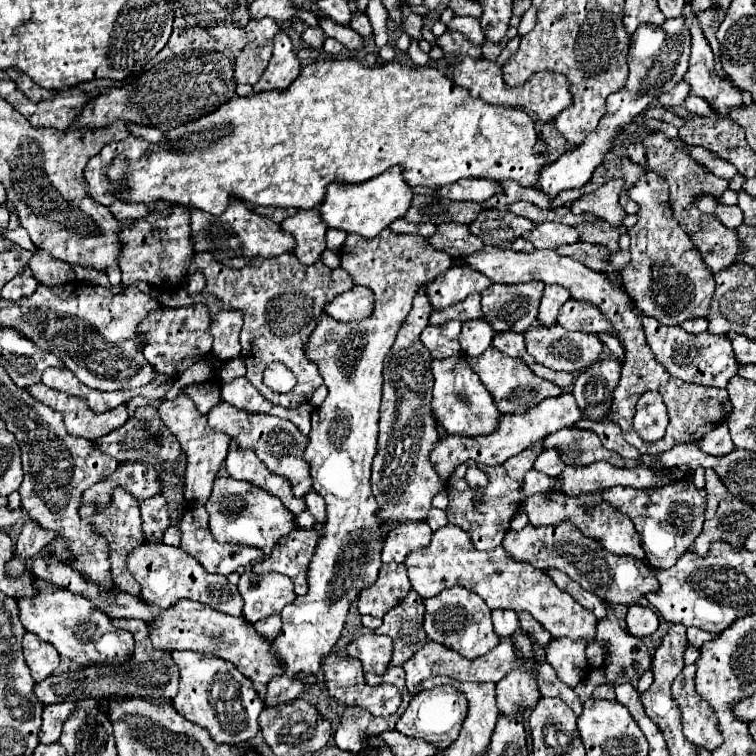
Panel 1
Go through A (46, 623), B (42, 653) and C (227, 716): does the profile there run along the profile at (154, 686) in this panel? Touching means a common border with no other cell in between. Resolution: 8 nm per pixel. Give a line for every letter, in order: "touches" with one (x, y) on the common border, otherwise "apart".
A: touches (132, 637)
B: touches (44, 678)
C: touches (179, 675)

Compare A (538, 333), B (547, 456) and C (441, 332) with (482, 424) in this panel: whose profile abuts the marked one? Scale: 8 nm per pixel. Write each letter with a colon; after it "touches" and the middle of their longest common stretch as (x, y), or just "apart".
A: apart
B: apart
C: touches (447, 357)

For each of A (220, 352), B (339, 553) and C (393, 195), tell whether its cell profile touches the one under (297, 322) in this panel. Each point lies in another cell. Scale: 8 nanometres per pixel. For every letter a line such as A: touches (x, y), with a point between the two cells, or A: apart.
A: touches (241, 327)
B: touches (308, 356)
C: apart

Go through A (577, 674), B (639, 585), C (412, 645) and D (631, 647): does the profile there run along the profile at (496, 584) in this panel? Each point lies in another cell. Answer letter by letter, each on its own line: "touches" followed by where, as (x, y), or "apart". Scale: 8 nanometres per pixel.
A: touches (572, 638)
B: touches (521, 560)
C: touches (417, 593)
D: touches (595, 629)

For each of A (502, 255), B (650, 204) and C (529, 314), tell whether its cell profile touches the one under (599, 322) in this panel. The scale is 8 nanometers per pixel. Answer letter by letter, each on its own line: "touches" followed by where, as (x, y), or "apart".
A: touches (599, 310)
B: apart
C: apart

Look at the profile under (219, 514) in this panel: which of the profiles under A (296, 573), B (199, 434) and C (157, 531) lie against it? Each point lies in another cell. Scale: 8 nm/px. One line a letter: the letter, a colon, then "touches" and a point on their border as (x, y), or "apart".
A: touches (280, 538)
B: touches (210, 492)
C: apart

